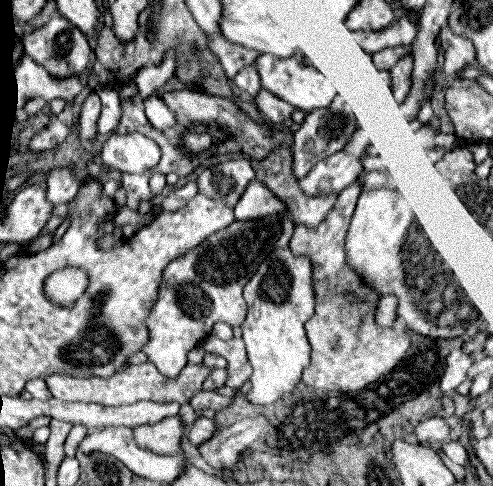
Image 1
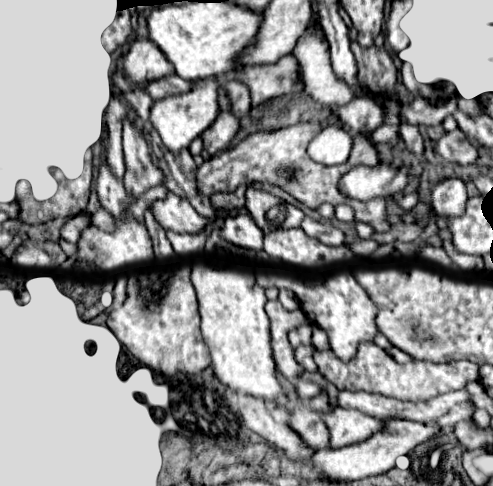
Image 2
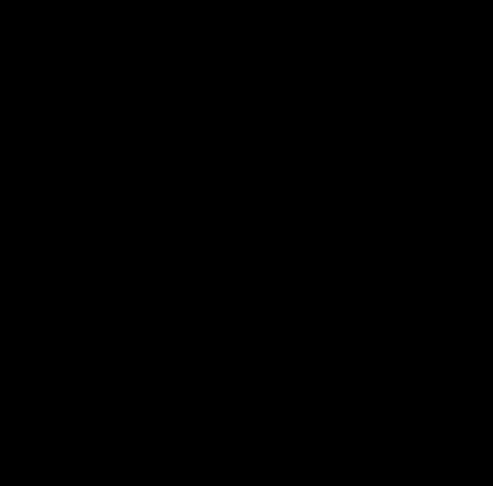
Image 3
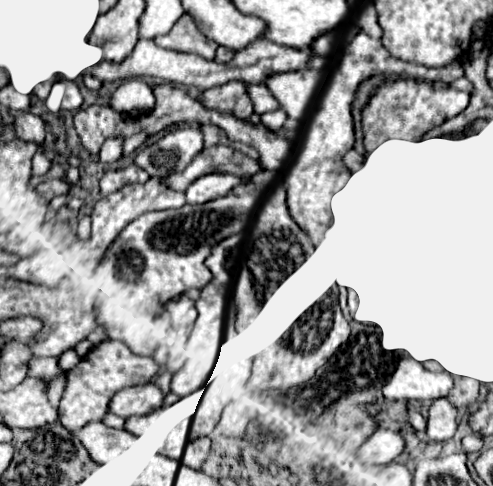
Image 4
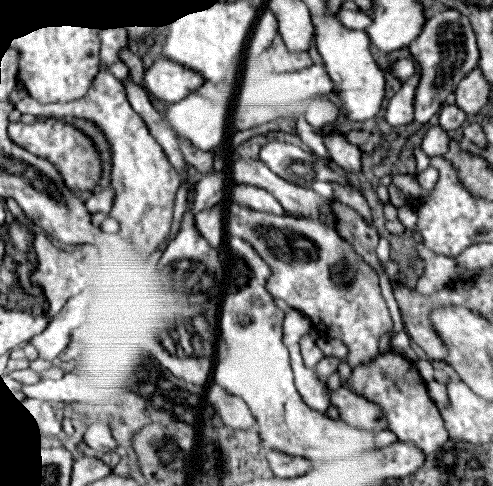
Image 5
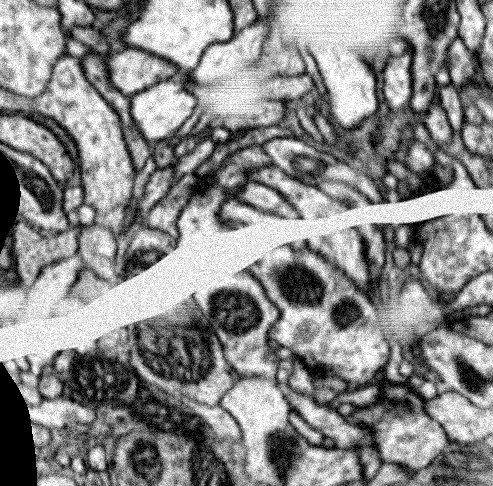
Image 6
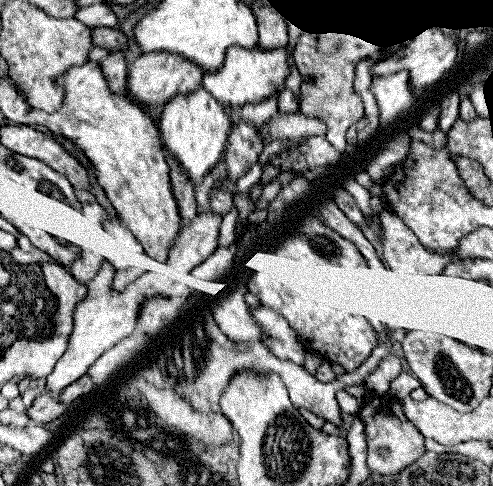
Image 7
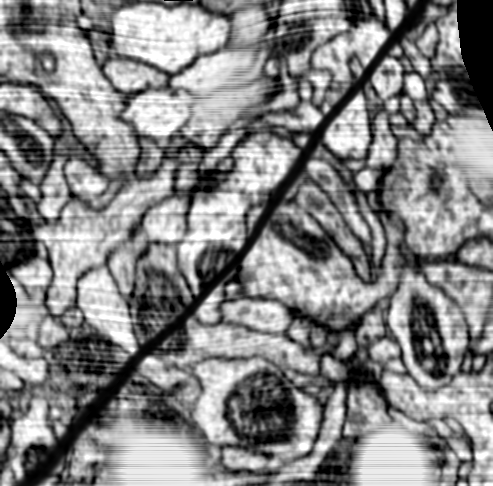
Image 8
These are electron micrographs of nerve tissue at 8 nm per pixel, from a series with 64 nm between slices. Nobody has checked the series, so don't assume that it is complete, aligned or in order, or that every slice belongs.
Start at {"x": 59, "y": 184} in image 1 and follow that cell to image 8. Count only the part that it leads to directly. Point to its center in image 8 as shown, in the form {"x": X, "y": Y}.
{"x": 406, "y": 107}

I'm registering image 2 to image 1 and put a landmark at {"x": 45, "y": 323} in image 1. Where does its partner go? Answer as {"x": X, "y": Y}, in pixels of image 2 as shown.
{"x": 457, "y": 298}

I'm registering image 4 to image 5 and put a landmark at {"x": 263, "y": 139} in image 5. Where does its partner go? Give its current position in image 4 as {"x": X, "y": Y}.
{"x": 199, "y": 124}

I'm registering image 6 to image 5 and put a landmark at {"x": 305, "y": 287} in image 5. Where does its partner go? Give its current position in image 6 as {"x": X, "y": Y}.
{"x": 307, "y": 332}

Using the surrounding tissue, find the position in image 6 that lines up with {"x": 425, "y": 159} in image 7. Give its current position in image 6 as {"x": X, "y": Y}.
{"x": 442, "y": 170}

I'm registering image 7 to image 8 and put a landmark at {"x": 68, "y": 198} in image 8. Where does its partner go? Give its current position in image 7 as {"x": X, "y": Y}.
{"x": 99, "y": 268}

